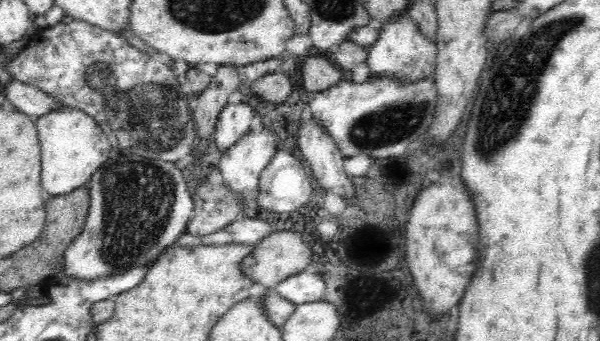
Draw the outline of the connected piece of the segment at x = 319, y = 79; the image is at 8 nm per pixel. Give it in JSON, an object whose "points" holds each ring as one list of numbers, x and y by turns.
{"points":[[311,51,303,57,301,79,306,91,316,91,318,94,333,87,341,78,341,72,327,56]]}

